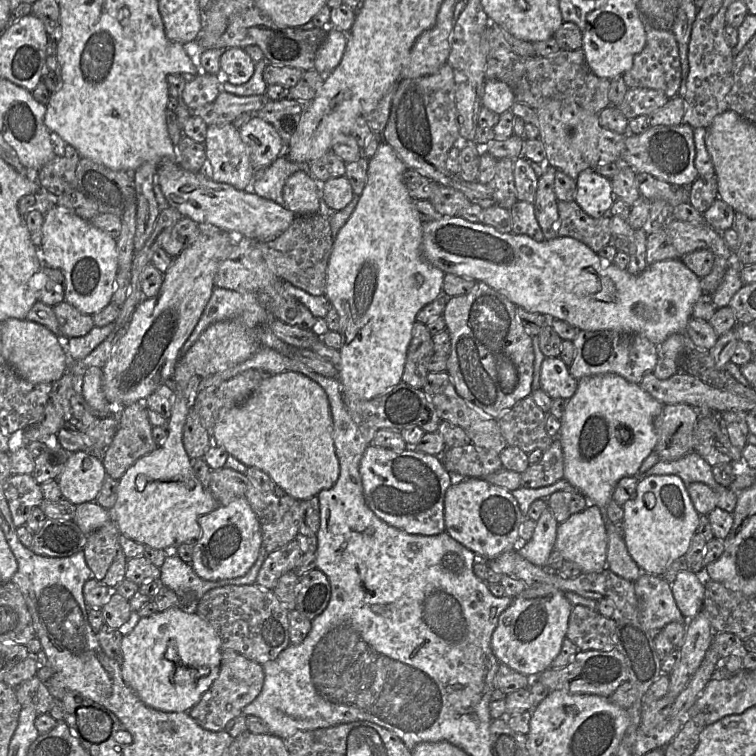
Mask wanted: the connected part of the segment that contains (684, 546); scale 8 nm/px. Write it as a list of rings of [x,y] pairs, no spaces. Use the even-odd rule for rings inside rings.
[[[651,475],[641,478],[636,487],[636,495],[623,506],[623,539],[632,559],[642,572],[660,576],[670,563],[686,554],[691,539],[699,525],[700,514],[695,509],[687,491],[687,485],[676,475]]]

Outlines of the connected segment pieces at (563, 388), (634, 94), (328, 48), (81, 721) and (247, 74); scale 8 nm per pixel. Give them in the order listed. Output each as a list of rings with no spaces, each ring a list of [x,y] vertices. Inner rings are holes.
[[[545,357],[540,368],[540,388],[552,399],[568,400],[576,392],[578,380],[571,376],[568,366],[558,357]]]
[[[628,89],[622,102],[616,107],[628,119],[649,115],[663,107],[669,98],[662,91],[653,89]]]
[[[329,27],[327,37],[317,51],[314,70],[321,75],[330,75],[340,64],[347,46],[347,34]]]
[[[92,707],[78,709],[77,724],[84,738],[92,743],[101,743],[112,733],[113,721],[110,716]]]
[[[227,48],[221,55],[220,69],[223,81],[233,85],[242,85],[252,77],[255,62],[243,48]]]

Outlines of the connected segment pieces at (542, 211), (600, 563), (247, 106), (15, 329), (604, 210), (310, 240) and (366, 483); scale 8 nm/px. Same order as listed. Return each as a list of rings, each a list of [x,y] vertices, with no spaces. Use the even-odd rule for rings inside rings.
[[[546,164],[544,174],[539,177],[533,202],[535,216],[545,239],[556,238],[559,230],[558,199],[554,191],[556,171],[555,167]]]
[[[589,503],[584,510],[559,523],[554,549],[560,552],[564,560],[576,563],[582,573],[600,572],[607,568],[607,535],[600,509]]]
[[[222,90],[213,102],[190,110],[190,114],[202,118],[208,126],[222,126],[232,123],[242,113],[254,114],[270,101],[265,94],[236,96]]]
[[[10,318],[2,322],[2,354],[21,378],[32,383],[53,383],[69,370],[69,356],[61,337],[28,319]]]
[[[585,169],[576,178],[577,191],[574,201],[593,218],[609,214],[616,199],[610,179],[598,174],[594,169]]]
[[[322,213],[296,215],[292,224],[272,241],[262,241],[261,253],[269,269],[279,278],[314,296],[325,295],[326,270],[333,248],[329,216]]]
[[[369,444],[359,472],[367,506],[386,524],[412,535],[433,536],[445,531],[444,496],[452,482],[440,456],[412,449],[395,452]]]

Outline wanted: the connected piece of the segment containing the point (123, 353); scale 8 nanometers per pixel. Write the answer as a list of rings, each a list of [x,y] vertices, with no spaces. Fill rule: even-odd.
[[[200,225],[200,234],[178,256],[163,274],[164,279],[155,297],[144,298],[132,315],[125,335],[113,348],[102,368],[102,386],[111,406],[124,407],[144,402],[160,386],[171,380],[180,358],[180,349],[191,335],[208,303],[214,277],[233,246],[244,236],[227,232],[214,225]]]

